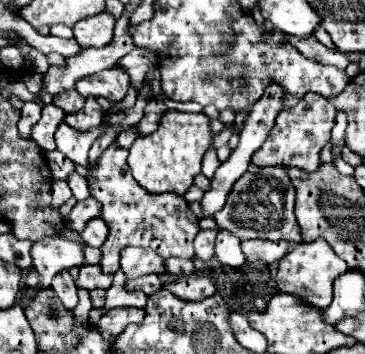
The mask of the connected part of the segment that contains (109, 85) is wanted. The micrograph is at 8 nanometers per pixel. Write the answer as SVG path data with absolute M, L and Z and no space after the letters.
M112 66L104 72L80 78L76 82L76 90L84 98L86 96L96 96L96 98L104 96L110 102L118 102L126 96L128 84L130 84L130 78L128 78L126 70L120 68L120 66Z

